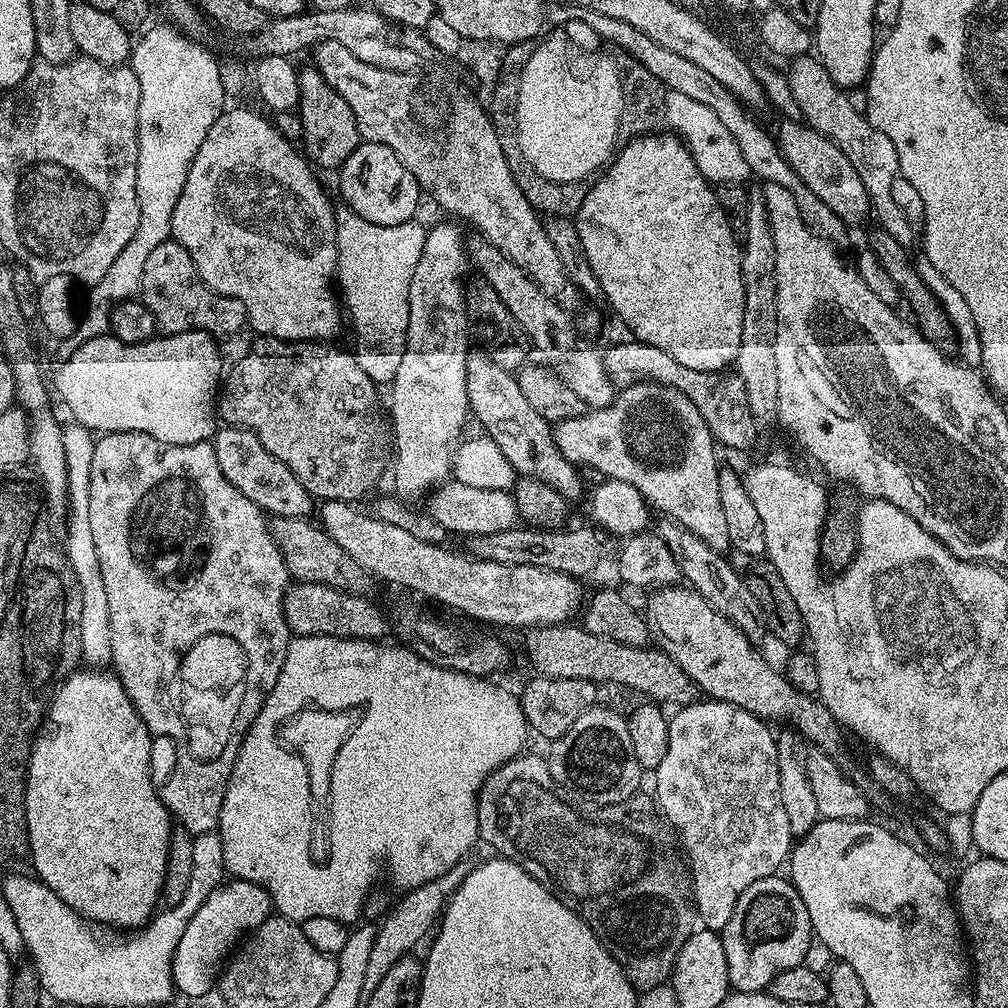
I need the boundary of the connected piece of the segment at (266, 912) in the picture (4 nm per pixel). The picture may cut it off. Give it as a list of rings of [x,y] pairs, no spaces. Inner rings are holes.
[[[232,878],[215,888],[210,898],[198,906],[186,930],[182,930],[182,938],[178,938],[178,946],[172,955],[173,989],[184,996],[204,996],[211,988],[213,991],[217,987],[222,965],[237,947],[236,936],[255,932],[257,926],[273,912],[270,894],[260,884]]]

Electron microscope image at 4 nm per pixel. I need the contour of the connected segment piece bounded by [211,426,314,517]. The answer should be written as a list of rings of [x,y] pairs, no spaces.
[[[224,426],[215,433],[211,446],[218,458],[218,466],[224,477],[265,513],[271,514],[273,517],[299,517],[301,513],[311,510],[312,504],[314,505],[314,497],[303,488],[298,482],[298,478],[294,478],[294,474],[285,464],[272,458],[266,450],[266,446],[262,446],[262,442],[258,442],[258,438],[253,432]]]

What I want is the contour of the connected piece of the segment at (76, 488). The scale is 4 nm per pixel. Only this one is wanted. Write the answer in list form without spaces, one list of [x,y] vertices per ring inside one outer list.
[[[72,422],[71,425],[65,427],[63,429],[63,438],[62,438],[62,446],[65,447],[65,460],[66,460],[66,470],[68,471],[68,499],[67,503],[70,505],[70,511],[67,513],[66,517],[66,554],[70,559],[73,560],[77,565],[77,569],[81,571],[84,575],[82,578],[82,586],[80,587],[80,597],[82,598],[82,622],[80,625],[82,626],[82,646],[80,647],[81,657],[86,661],[89,660],[89,665],[92,666],[104,666],[109,663],[112,659],[112,643],[110,642],[110,602],[106,602],[106,586],[102,582],[102,574],[100,573],[100,563],[98,562],[98,550],[94,546],[94,532],[90,530],[90,498],[88,495],[90,494],[90,466],[94,462],[94,446],[97,442],[97,437],[94,435],[94,432],[89,428],[84,428],[83,425]]]

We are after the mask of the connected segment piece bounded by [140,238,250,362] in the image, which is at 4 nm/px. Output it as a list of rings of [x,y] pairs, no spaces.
[[[169,238],[157,246],[146,258],[146,270],[140,283],[142,303],[154,314],[161,333],[204,331],[216,340],[225,361],[241,360],[248,352],[250,325],[248,315],[238,302],[229,296],[220,296],[200,281],[190,254],[176,240]]]

